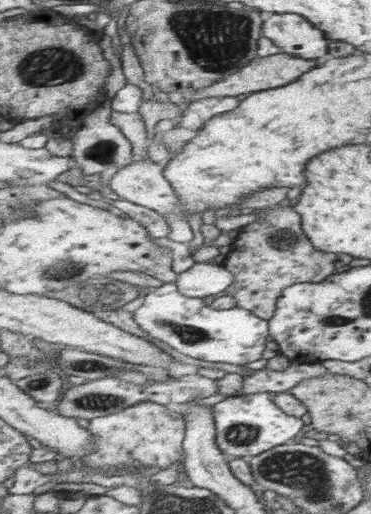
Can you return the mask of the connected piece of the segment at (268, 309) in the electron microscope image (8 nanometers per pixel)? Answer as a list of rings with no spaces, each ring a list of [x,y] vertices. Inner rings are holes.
[[[284,201],[271,209],[254,211],[260,218],[240,228],[224,261],[225,267],[234,274],[234,283],[225,294],[237,298],[238,307],[251,310],[266,320],[274,318],[278,299],[286,288],[304,282],[323,282],[352,268],[350,264],[354,262],[352,256],[328,254],[314,246],[303,229],[302,216],[283,210],[289,204]]]

